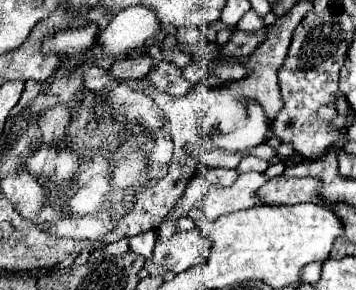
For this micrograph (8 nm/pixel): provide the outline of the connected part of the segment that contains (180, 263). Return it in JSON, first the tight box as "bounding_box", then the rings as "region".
{"bounding_box":[154,228,210,274],"region":[[[192,228],[188,232],[176,232],[170,240],[156,242],[154,262],[174,274],[180,274],[196,264],[208,260],[210,240],[202,230]]]}

